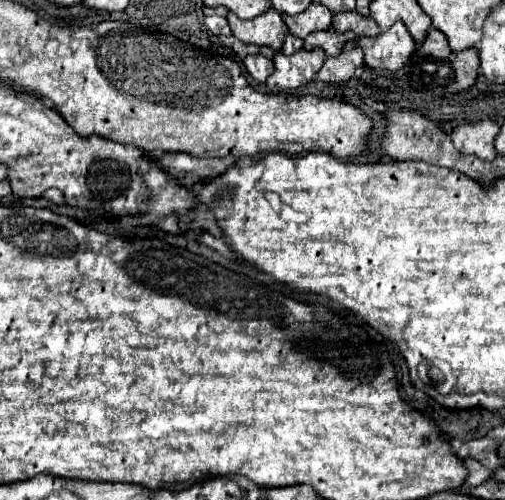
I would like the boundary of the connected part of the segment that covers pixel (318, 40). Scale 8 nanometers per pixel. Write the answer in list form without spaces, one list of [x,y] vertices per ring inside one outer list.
[[[316,31],[316,33],[310,33],[304,41],[304,49],[324,49],[326,55],[338,55],[342,51],[342,47],[348,43],[348,41],[354,41],[356,35],[352,31],[348,33],[336,33],[336,31]]]

